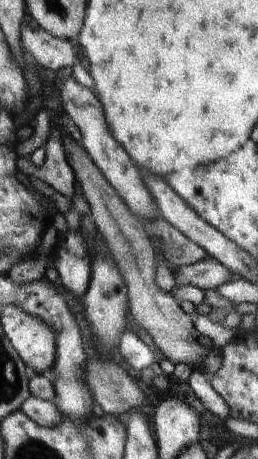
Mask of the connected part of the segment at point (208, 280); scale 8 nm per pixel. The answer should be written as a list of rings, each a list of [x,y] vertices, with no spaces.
[[[207,256],[203,261],[197,261],[193,265],[185,265],[175,270],[175,285],[193,285],[199,289],[217,289],[225,281],[229,281],[231,270],[227,269],[216,259]]]

